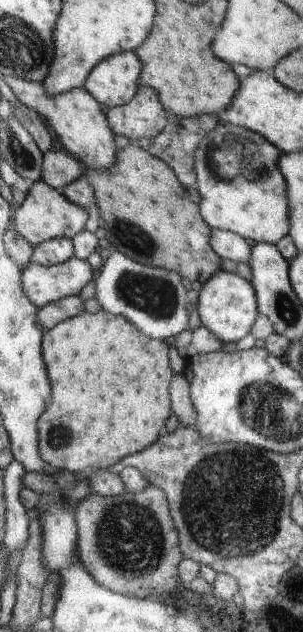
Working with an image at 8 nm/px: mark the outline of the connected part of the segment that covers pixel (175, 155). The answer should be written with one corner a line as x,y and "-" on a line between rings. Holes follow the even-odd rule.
166,113
167,124
164,129
152,139
141,137
136,140
138,145
149,154
161,158
169,168
175,172
175,176
185,184
193,186
195,184
195,170
193,170
194,152
199,146
199,142
207,132
213,130
219,124
220,118
217,116
195,116
195,118
179,118
175,114
-
207,118
207,120
205,120

